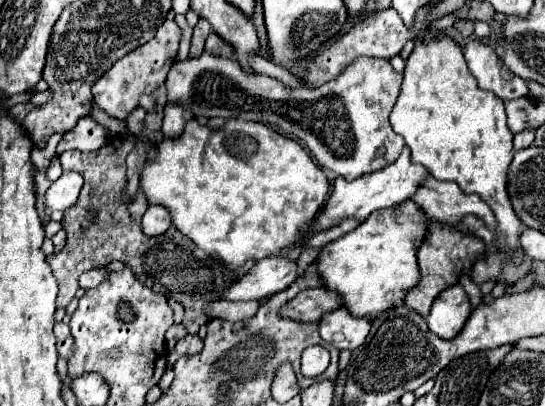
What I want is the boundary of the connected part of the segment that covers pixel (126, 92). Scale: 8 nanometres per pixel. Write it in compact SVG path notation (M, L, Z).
M166 20L156 36L146 42L144 46L136 48L134 52L126 54L124 58L120 58L100 80L96 80L96 84L92 86L92 96L94 102L98 104L100 110L104 110L106 114L124 120L136 106L138 106L138 98L140 94L152 94L156 92L156 88L160 88L160 84L164 84L166 74L170 70L170 66L176 60L176 52L178 52L178 42L180 42L180 34L182 30L178 28L178 24L174 20Z

